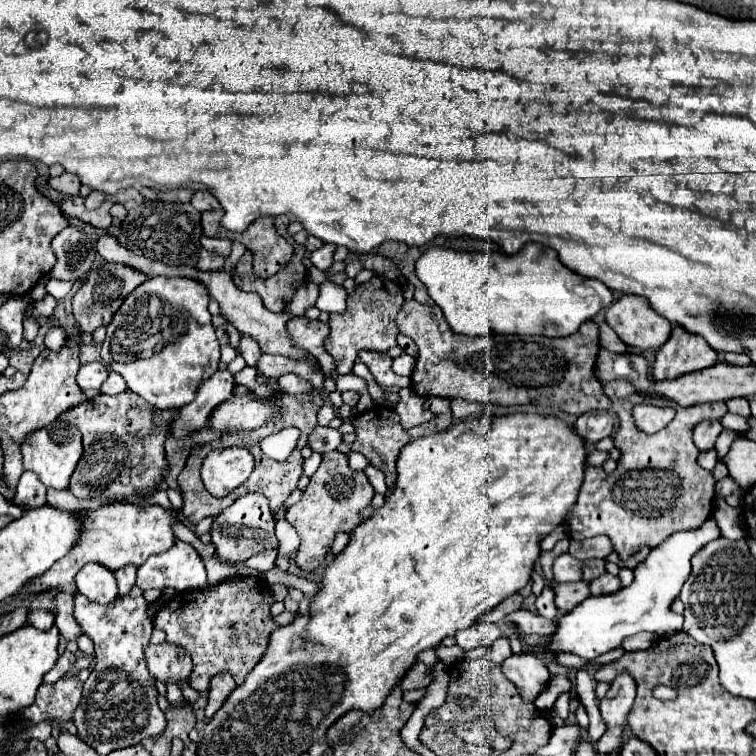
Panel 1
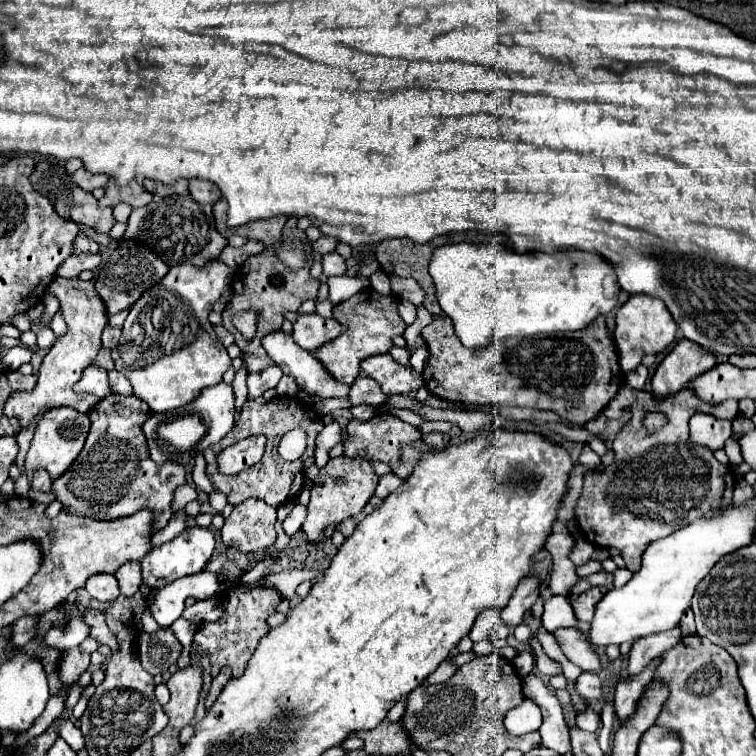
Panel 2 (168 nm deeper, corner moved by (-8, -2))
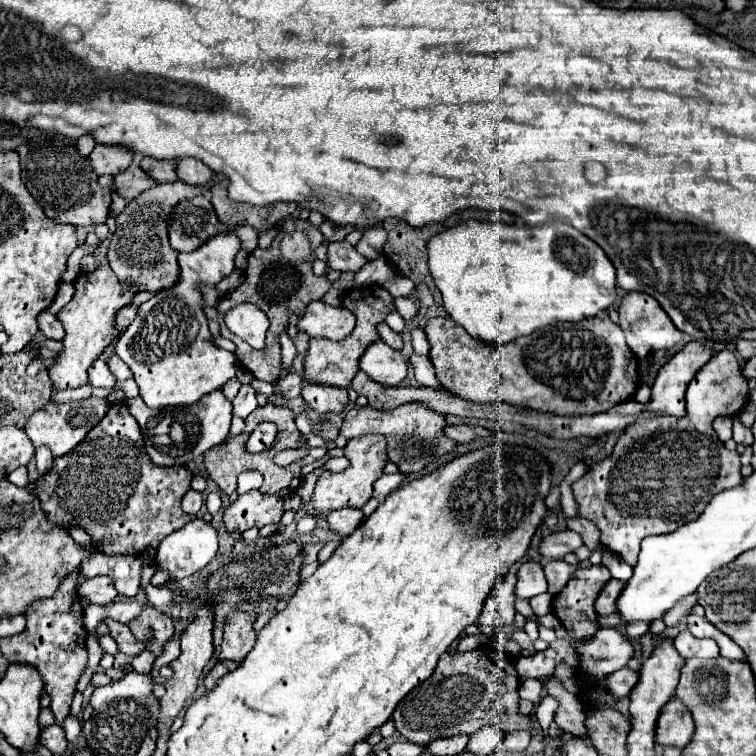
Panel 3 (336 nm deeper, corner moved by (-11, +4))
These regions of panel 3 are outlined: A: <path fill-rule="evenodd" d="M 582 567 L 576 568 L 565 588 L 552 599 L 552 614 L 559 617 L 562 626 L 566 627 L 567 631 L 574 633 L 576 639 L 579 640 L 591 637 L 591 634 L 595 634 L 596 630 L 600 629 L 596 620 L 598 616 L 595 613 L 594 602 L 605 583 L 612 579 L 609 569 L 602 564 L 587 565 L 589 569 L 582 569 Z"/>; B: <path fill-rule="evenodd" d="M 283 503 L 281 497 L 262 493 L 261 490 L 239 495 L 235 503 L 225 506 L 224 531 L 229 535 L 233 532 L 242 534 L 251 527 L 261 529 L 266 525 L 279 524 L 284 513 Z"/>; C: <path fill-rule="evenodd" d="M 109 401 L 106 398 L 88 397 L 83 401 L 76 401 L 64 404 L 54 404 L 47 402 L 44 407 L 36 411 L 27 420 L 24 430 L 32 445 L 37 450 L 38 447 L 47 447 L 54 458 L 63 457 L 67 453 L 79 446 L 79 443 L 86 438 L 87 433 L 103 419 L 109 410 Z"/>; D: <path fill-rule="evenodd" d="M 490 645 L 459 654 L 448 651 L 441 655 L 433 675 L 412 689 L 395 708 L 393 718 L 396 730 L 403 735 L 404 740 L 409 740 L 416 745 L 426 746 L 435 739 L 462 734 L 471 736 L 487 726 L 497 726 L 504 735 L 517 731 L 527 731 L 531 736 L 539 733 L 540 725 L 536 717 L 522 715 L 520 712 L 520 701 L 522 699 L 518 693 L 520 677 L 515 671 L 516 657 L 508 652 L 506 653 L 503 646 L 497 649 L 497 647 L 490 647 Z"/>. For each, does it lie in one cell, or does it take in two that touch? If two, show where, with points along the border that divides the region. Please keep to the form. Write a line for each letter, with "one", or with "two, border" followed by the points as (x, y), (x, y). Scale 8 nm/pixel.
A: one
B: one
C: one
D: one

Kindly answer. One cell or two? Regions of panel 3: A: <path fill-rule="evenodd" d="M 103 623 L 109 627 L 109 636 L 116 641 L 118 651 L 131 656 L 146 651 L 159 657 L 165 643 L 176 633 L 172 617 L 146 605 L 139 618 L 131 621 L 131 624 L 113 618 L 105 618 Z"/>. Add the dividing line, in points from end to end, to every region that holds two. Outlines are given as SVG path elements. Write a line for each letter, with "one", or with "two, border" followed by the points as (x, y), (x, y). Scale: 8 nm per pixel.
A: two, border (128, 624), (128, 628), (145, 650)

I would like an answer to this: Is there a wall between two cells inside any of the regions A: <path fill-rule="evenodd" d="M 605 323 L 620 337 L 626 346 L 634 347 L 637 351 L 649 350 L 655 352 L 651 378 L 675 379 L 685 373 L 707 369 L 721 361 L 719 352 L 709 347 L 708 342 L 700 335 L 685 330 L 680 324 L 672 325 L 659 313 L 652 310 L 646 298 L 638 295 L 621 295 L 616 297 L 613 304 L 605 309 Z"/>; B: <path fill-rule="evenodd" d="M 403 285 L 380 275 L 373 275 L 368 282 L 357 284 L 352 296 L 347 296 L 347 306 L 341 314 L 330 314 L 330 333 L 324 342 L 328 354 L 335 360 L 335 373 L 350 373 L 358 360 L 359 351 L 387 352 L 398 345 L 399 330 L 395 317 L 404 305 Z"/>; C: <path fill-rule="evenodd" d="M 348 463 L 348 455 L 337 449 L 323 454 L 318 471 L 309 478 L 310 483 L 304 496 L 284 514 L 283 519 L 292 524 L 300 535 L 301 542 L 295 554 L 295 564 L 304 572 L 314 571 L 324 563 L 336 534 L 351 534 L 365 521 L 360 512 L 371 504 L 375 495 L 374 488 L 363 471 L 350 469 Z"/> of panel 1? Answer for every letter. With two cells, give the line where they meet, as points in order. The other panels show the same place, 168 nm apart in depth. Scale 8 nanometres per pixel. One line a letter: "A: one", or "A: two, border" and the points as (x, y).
A: two, border (673, 325), (668, 338), (654, 351)
B: one
C: one

